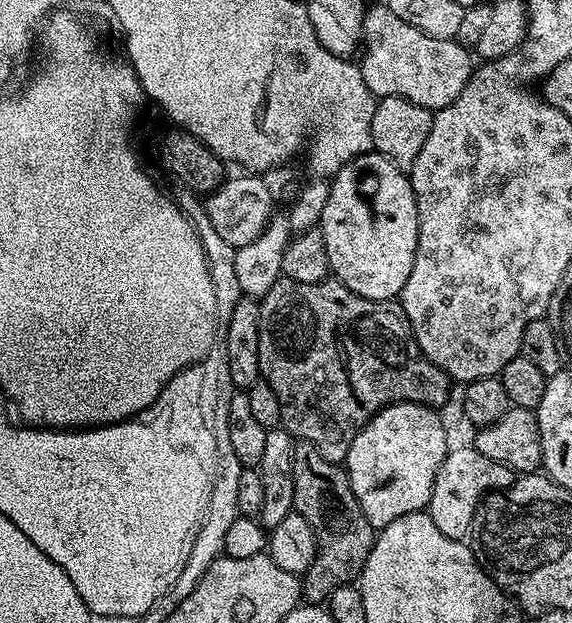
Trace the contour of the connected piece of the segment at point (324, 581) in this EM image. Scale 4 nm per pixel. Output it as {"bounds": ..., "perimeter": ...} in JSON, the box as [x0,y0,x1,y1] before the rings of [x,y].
{"bounds":[293,441,375,604],"perimeter":[[[294,441],[293,444],[293,483],[295,496],[293,508],[295,513],[303,516],[307,524],[311,524],[311,532],[315,532],[317,555],[311,568],[303,575],[303,598],[309,604],[324,603],[335,592],[335,588],[350,585],[360,579],[363,564],[367,564],[367,556],[373,547],[375,527],[363,516],[363,508],[359,508],[359,500],[355,500],[355,492],[349,483],[349,475],[336,462],[323,460],[323,456],[315,448],[315,444]]]}

